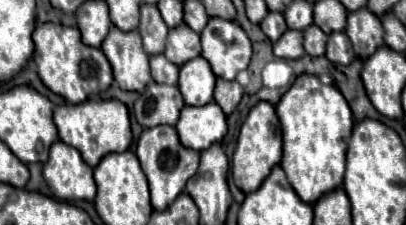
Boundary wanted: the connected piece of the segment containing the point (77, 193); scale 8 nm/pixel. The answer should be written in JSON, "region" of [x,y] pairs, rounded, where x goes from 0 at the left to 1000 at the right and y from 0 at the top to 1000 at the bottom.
{"region":[[[138,622],[123,658],[123,702],[108,729],[108,800],[148,889],[217,889],[236,871],[227,747],[202,711],[187,658]]]}

